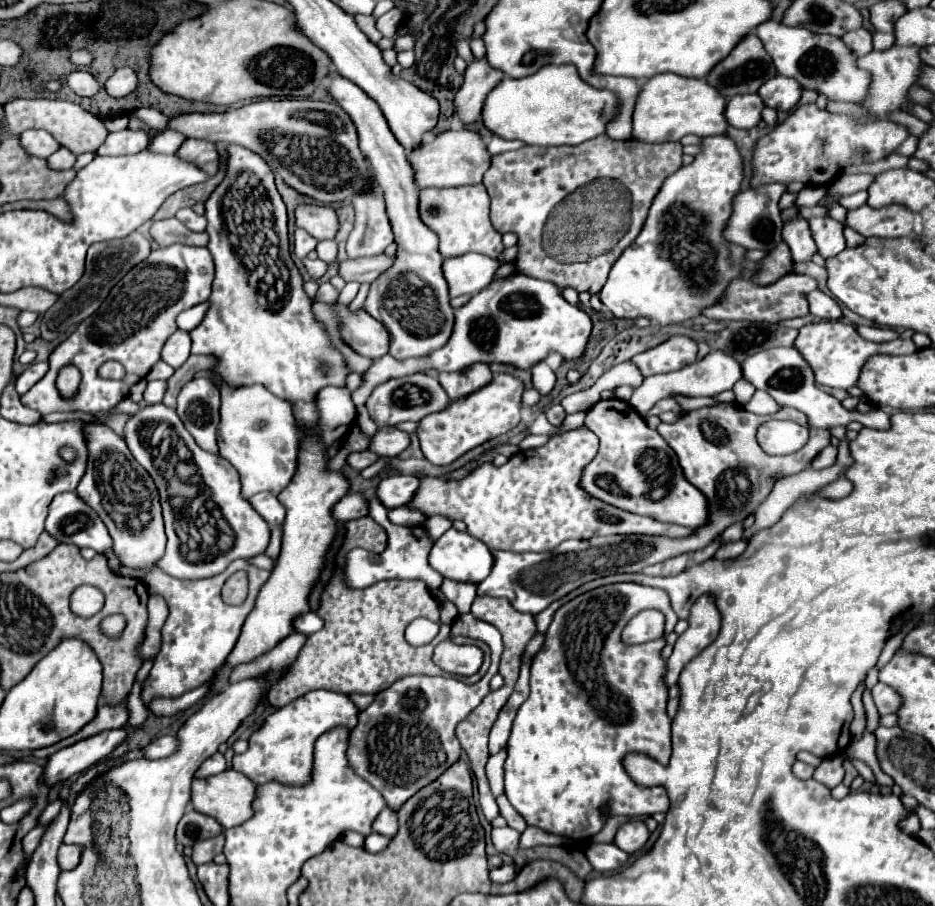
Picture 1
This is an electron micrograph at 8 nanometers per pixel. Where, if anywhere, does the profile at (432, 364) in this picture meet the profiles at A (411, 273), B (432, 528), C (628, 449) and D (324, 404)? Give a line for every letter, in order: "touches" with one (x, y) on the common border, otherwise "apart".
A: touches (433, 350)
B: apart
C: apart
D: touches (352, 400)

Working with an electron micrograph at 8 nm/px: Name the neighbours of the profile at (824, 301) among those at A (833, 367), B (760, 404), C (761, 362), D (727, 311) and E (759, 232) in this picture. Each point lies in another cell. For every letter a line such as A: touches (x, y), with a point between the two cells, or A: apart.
A: touches (831, 319)
B: apart
C: apart
D: touches (807, 298)
E: apart

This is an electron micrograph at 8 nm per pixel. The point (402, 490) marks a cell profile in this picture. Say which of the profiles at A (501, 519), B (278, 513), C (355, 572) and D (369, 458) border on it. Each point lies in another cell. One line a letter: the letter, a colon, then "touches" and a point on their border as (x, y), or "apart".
A: touches (415, 492)
B: apart
C: touches (380, 501)
D: apart

